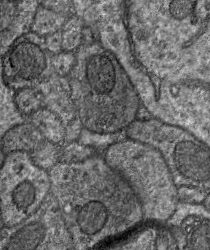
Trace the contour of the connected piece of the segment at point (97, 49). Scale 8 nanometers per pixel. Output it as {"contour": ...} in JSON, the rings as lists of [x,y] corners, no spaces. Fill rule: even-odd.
{"contour":[[[99,42],[82,43],[74,52],[75,63],[67,76],[69,95],[84,128],[97,133],[113,133],[133,122],[140,99],[128,75],[115,56]]]}

